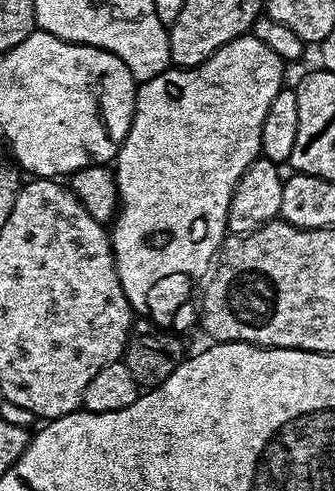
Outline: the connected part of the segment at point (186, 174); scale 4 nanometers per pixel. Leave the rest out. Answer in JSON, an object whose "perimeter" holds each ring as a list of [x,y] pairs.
{"perimeter":[[[250,32],[241,35],[241,37],[236,38],[235,40],[231,40],[227,44],[223,44],[223,48],[219,48],[216,52],[214,52],[212,56],[206,60],[206,62],[201,62],[199,65],[192,68],[170,68],[168,70],[164,70],[159,76],[148,78],[145,82],[138,85],[137,99],[133,105],[133,119],[131,120],[131,128],[127,132],[127,136],[121,145],[121,151],[118,152],[115,159],[117,200],[119,205],[117,207],[117,216],[111,223],[111,241],[113,243],[113,259],[115,260],[115,268],[119,272],[119,284],[127,296],[127,300],[130,302],[130,304],[132,304],[134,311],[136,311],[138,315],[144,316],[150,322],[154,322],[156,326],[169,328],[172,327],[172,322],[174,322],[174,324],[177,326],[183,325],[185,322],[185,314],[183,311],[181,311],[181,309],[188,304],[189,297],[191,297],[193,294],[193,282],[199,281],[198,283],[200,283],[202,279],[204,279],[206,275],[210,273],[211,267],[214,265],[215,259],[218,257],[219,251],[227,237],[227,212],[229,211],[229,205],[231,204],[231,196],[235,192],[237,181],[241,179],[243,172],[261,154],[261,129],[263,128],[263,120],[267,120],[267,108],[271,108],[271,100],[275,100],[275,96],[279,96],[279,92],[286,85],[285,70],[287,70],[287,64],[285,61],[281,59],[281,57],[275,52],[271,52],[271,48],[267,48],[267,44],[263,44],[263,40],[259,40],[253,35],[252,32]]]}

